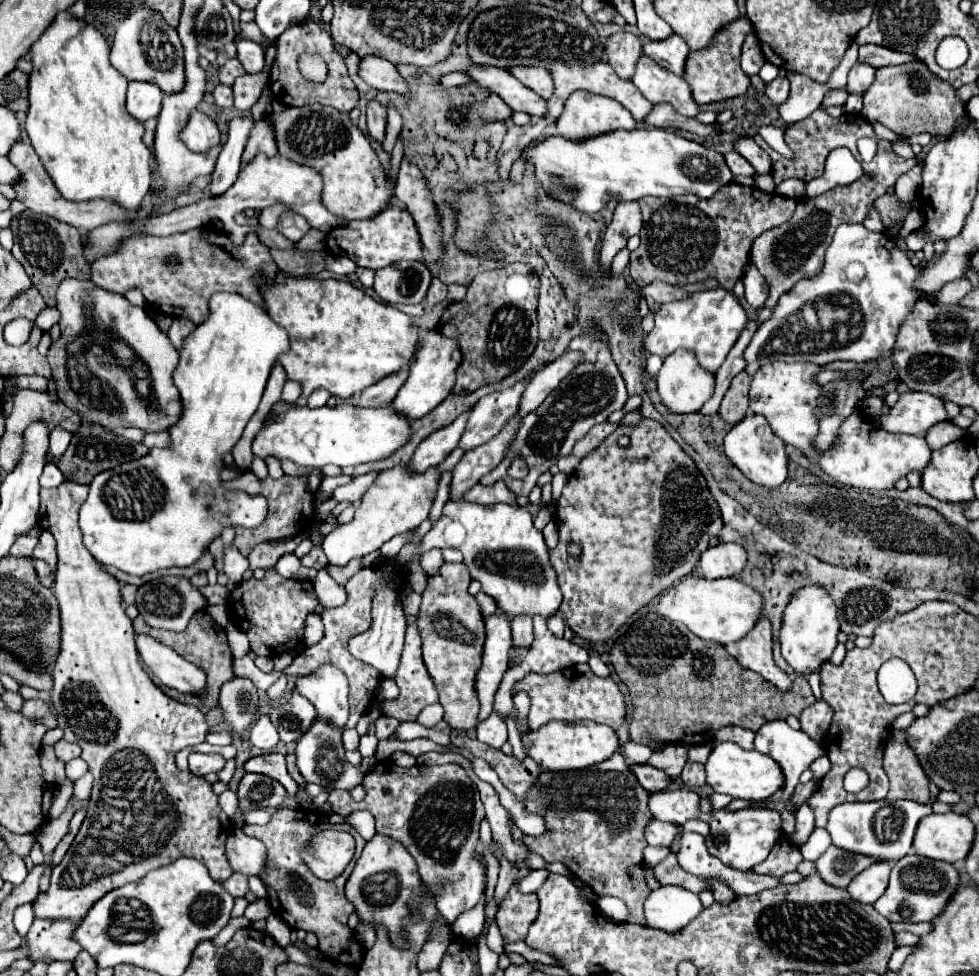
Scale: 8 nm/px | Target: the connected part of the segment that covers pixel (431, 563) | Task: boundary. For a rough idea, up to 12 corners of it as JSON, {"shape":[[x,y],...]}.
{"shape":[[442,550],[424,552],[420,566],[426,576],[438,574],[444,558]]}

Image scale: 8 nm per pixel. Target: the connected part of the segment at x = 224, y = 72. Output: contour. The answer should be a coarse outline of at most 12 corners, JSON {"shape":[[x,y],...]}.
{"shape":[[236,58],[218,68],[222,84],[232,86],[234,80],[246,72]]}

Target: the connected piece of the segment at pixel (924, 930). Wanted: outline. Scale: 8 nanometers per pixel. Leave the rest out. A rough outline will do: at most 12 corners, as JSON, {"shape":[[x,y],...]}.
{"shape":[[930,922],[924,924],[892,924],[894,932],[908,930],[924,936],[932,928]]}

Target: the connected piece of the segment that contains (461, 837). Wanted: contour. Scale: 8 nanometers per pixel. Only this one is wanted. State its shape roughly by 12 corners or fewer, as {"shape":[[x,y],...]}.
{"shape":[[380,760],[354,802],[438,894],[448,924],[484,892],[484,806],[458,764]]}

